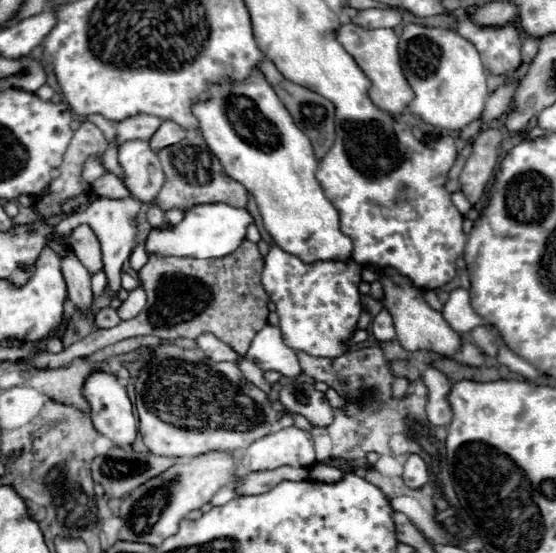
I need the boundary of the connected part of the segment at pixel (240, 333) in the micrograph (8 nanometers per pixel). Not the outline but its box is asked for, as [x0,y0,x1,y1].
[17,240,267,368]

